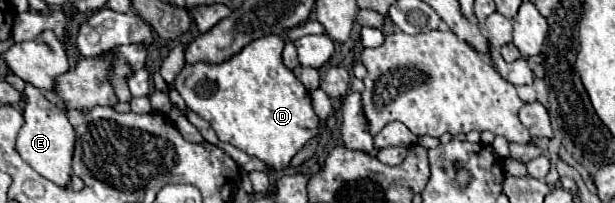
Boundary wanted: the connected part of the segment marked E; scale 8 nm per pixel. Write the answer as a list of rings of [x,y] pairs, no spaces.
[[[26,86],[26,106],[24,106],[24,126],[20,128],[16,150],[20,156],[44,178],[58,186],[68,186],[72,176],[72,152],[74,152],[74,128],[70,126],[64,110],[50,104],[42,92],[34,86]]]

